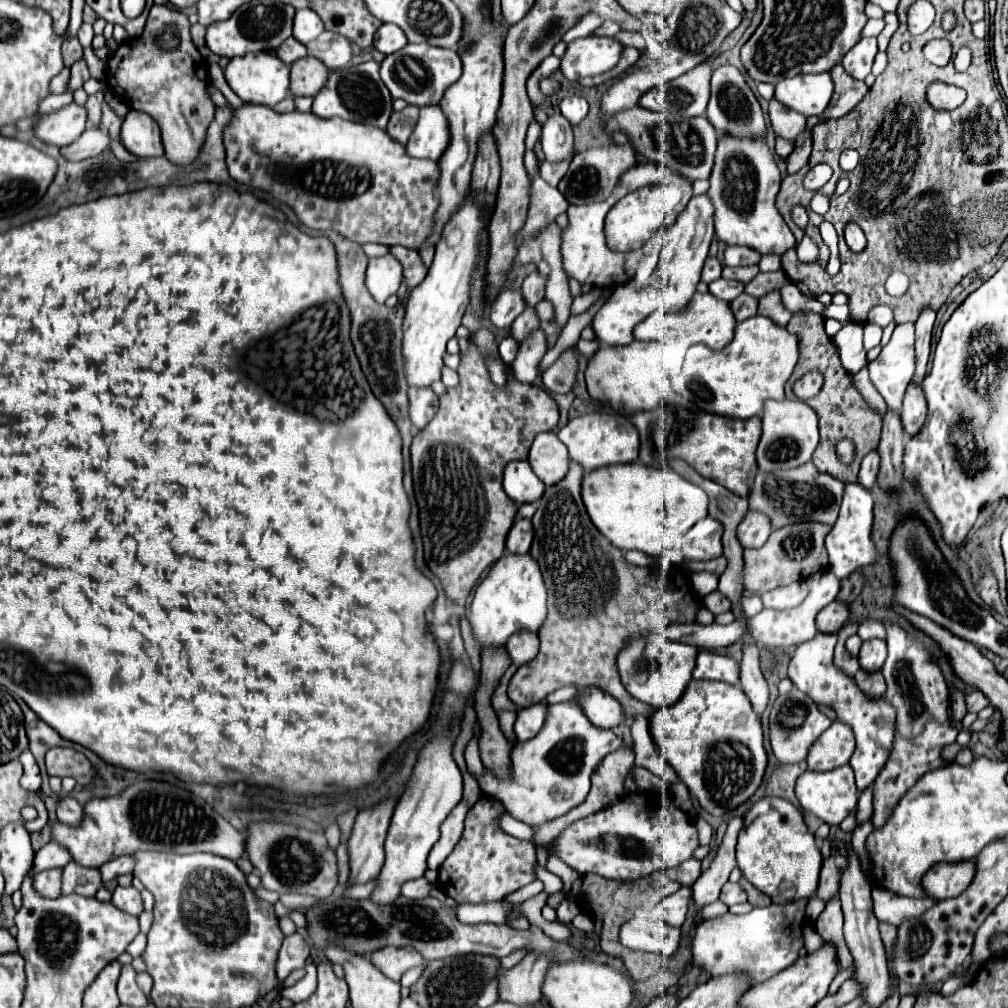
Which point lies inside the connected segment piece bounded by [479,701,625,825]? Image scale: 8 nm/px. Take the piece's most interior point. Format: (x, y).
(540, 787)

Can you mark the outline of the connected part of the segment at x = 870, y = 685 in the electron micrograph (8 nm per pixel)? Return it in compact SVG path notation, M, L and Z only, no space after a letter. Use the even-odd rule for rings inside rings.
M859 669L855 675L855 683L861 689L861 693L869 699L881 699L885 695L885 679L883 679L881 671L869 675Z

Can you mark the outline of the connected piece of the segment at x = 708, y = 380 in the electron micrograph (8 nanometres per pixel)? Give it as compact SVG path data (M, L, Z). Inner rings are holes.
M755 315L737 325L733 341L721 349L713 351L705 345L693 345L683 363L679 379L673 383L675 391L685 399L693 401L705 411L749 419L761 415L763 403L767 399L785 399L785 383L793 375L799 361L799 339L785 327L779 327L769 317Z

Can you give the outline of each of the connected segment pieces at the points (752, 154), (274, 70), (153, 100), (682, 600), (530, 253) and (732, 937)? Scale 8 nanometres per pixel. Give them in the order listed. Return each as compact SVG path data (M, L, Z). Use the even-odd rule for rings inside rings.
M719 135L715 165L709 177L709 199L715 215L715 235L727 245L747 245L759 253L785 253L795 237L775 209L775 195L781 185L777 163L763 139L733 139Z
M271 51L249 53L245 57L233 57L225 67L225 79L229 87L245 101L245 103L259 103L273 107L283 101L289 93L289 67L277 59Z
M153 5L143 35L127 39L109 57L107 83L123 101L131 103L133 109L157 119L163 137L165 157L171 163L185 167L197 161L197 155L205 145L207 125L213 119L215 105L207 97L207 63L189 37L189 21L185 13L171 7ZM165 33L173 33L179 37L177 49L159 47L157 39Z
M569 461L569 471L567 471L567 475L559 481L559 483L555 483L555 485L551 485L551 487L547 487L545 489L545 493L543 493L543 497L537 501L537 511L535 511L535 515L533 515L533 529L535 529L535 539L533 539L533 545L531 545L531 557L539 563L539 567L541 567L541 573L543 573L543 579L545 579L545 585L547 585L547 593L549 593L549 599L547 599L547 605L549 605L549 615L547 615L547 619L545 619L545 623L543 623L543 627L539 629L539 641L541 641L541 647L539 647L539 653L537 653L537 657L533 659L533 661L529 661L527 665L521 665L519 669L517 669L517 673L511 677L511 683L509 683L509 691L507 691L507 695L509 695L509 699L517 705L517 707L521 707L521 709L525 709L525 707L529 707L529 705L533 705L533 703L543 703L545 701L545 697L549 695L549 693L553 693L555 689L561 689L561 687L565 687L565 685L575 685L577 687L577 691L581 691L581 689L585 689L585 687L599 687L601 691L605 691L605 693L611 693L621 705L623 705L623 711L625 711L625 715L631 719L633 717L633 713L643 713L643 715L647 715L647 717L651 717L653 713L655 713L655 709L653 707L649 707L649 705L641 705L637 699L633 699L627 691L625 691L625 687L623 687L623 683L621 683L621 679L619 679L619 671L617 671L617 665L615 665L615 657L617 657L617 651L623 647L623 643L625 643L625 639L627 637L631 637L631 635L639 635L641 631L647 631L647 629L663 629L666 627L666 624L663 623L693 623L695 621L695 615L697 615L697 611L703 607L693 595L675 595L675 591L667 591L669 589L669 572L671 571L673 566L680 565L683 562L683 567L687 569L687 571L711 571L711 573L717 573L717 575L721 575L725 569L727 569L727 559L721 555L721 557L717 557L717 559L711 559L711 561L684 561L686 560L683 555L683 537L682 535L679 539L673 539L668 541L680 541L682 546L673 547L667 550L667 555L663 556L661 560L661 564L656 568L643 569L643 567L633 567L633 565L629 565L627 561L625 561L625 557L623 557L623 551L621 549L617 549L617 547L613 547L599 531L597 531L597 527L591 523L591 519L589 519L589 515L587 515L587 509L585 509L585 505L583 505L583 499L581 499L581 481L583 481L583 467L579 465L579 463L575 463L575 461ZM651 587L651 599L647 599L647 589Z
M555 223L553 227L547 227L547 231L541 231L541 235L525 241L519 247L512 269L522 265L524 261L535 263L539 273L545 277L545 299L555 309L553 321L557 323L557 327L565 327L573 297L569 293L569 277L563 269L561 259L561 231Z
M799 899L787 905L769 905L763 909L755 907L751 913L745 913L745 915L735 915L727 911L715 919L705 919L703 923L699 923L697 935L693 937L695 965L709 971L711 975L723 975L729 971L745 971L753 977L755 985L763 983L765 979L787 969L799 957L799 949L803 947L801 925L805 925L805 905L807 905L807 899Z

